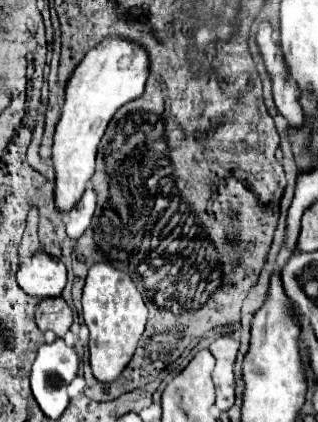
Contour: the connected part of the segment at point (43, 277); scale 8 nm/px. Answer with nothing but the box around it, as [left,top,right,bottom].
[17,252,67,298]

